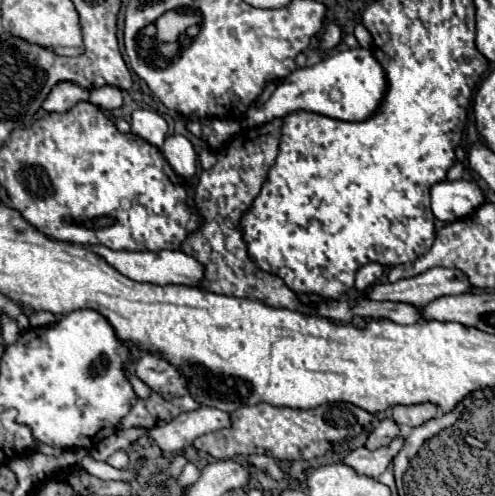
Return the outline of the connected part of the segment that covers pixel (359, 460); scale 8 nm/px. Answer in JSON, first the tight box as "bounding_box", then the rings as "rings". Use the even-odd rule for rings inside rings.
{"bounding_box":[344,435,404,479],"rings":[[[400,435],[400,437],[392,439],[390,445],[380,447],[376,451],[370,451],[366,447],[358,447],[346,455],[344,463],[350,465],[352,469],[356,469],[356,473],[360,473],[360,475],[378,479],[388,469],[392,459],[398,455],[402,445],[404,445],[404,437]]]}

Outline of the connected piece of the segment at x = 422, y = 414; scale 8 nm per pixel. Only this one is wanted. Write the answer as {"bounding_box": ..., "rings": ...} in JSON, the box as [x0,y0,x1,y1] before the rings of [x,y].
{"bounding_box":[392,403,438,427],"rings":[[[420,403],[420,405],[396,405],[392,409],[392,419],[398,425],[418,427],[430,419],[438,417],[438,407],[432,403]]]}

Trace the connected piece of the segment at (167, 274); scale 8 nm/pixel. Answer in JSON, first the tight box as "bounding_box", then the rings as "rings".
{"bounding_box":[86,245,204,287],"rings":[[[86,245],[92,253],[102,257],[108,265],[112,265],[122,275],[144,281],[144,283],[156,283],[156,285],[192,285],[196,287],[200,283],[200,277],[204,275],[204,267],[194,259],[188,257],[182,251],[112,251],[104,245]]]}

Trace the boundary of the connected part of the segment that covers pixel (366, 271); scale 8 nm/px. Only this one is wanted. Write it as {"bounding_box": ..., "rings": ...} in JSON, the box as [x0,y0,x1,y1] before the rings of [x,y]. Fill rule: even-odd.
{"bounding_box":[354,263,384,293],"rings":[[[368,263],[368,265],[364,265],[362,269],[358,269],[354,289],[356,289],[358,293],[364,293],[364,291],[368,291],[370,287],[374,287],[374,285],[382,279],[382,275],[384,275],[384,267],[382,267],[382,265],[378,265],[378,263]]]}

